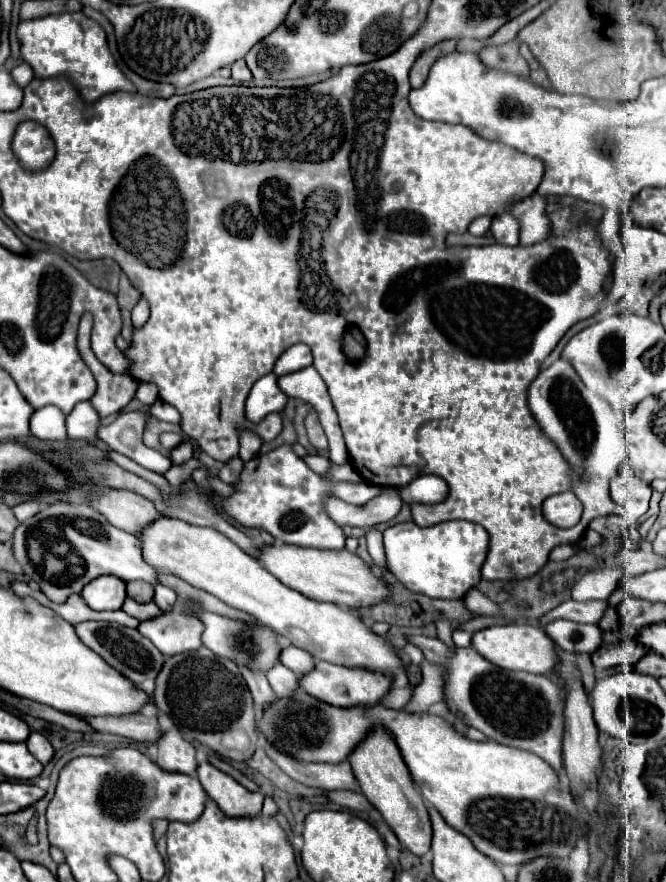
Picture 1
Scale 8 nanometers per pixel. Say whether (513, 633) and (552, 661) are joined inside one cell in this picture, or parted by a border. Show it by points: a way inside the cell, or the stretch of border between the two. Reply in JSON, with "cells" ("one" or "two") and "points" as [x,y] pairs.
{"cells":"one","points":[[529,654]]}

